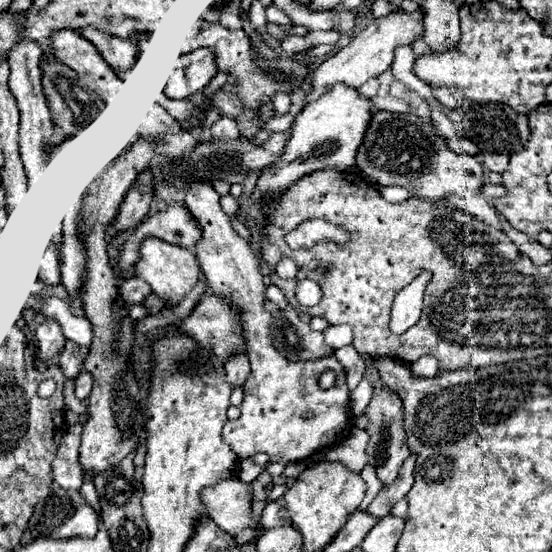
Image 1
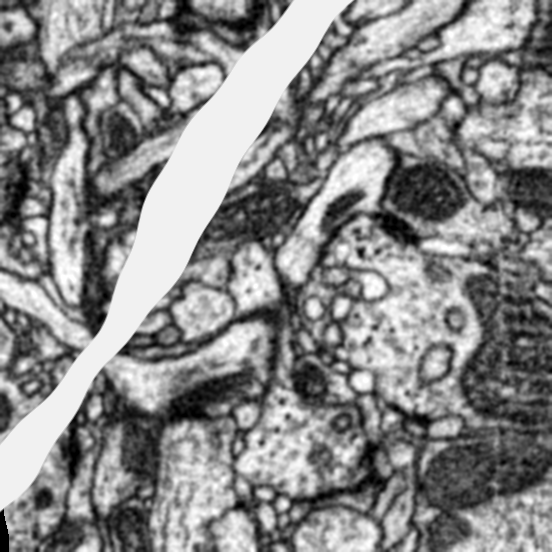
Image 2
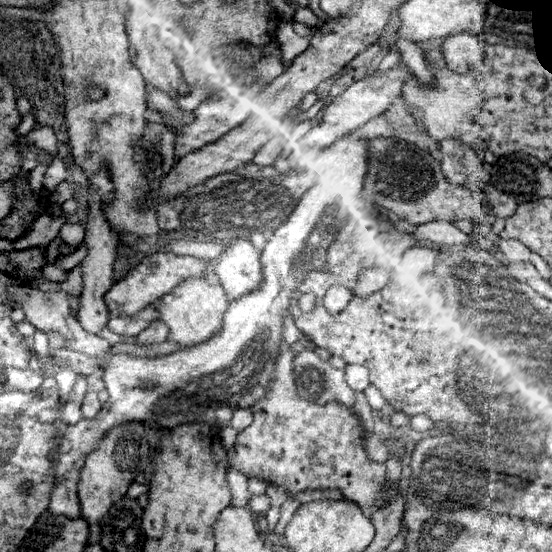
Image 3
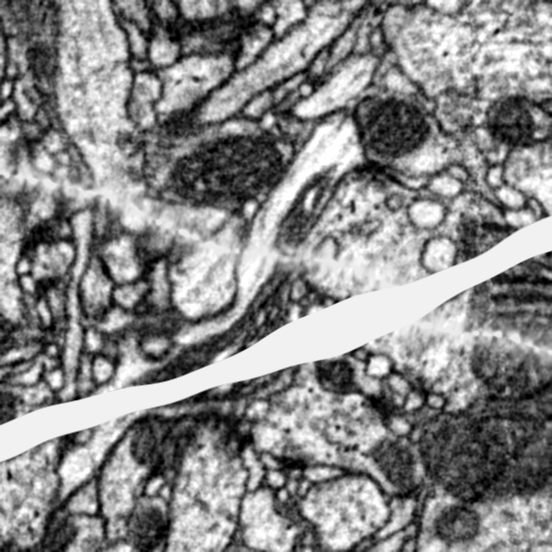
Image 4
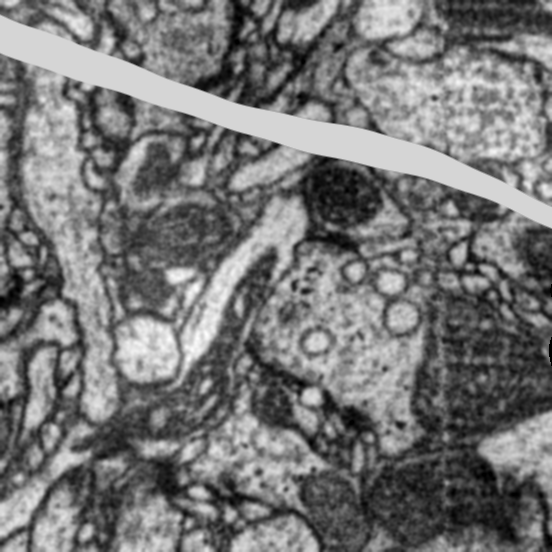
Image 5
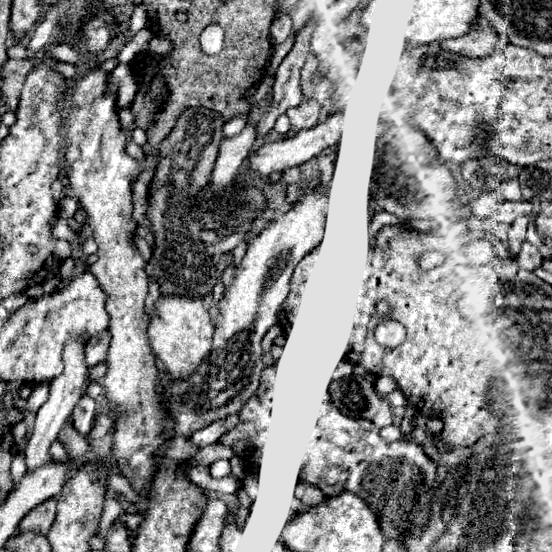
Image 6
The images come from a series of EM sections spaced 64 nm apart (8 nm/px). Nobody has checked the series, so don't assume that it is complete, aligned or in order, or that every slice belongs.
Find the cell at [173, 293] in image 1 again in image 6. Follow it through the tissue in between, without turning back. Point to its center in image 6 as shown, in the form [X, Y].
[181, 331]

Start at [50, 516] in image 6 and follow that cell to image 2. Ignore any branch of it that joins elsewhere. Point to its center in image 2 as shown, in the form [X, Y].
[79, 505]

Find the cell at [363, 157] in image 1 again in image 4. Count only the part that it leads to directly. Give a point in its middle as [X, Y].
[396, 131]

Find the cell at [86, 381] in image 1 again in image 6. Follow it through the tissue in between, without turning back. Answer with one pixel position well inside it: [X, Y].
[84, 415]

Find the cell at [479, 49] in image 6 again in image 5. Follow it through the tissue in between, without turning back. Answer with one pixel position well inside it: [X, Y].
[426, 42]

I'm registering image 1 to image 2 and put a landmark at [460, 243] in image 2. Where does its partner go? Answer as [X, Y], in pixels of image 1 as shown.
[427, 189]

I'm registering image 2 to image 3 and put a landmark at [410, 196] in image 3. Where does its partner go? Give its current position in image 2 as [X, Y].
[426, 208]

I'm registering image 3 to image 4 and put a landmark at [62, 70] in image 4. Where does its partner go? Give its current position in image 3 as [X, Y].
[76, 113]

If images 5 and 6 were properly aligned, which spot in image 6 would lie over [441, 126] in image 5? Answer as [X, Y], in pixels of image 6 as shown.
[497, 128]

